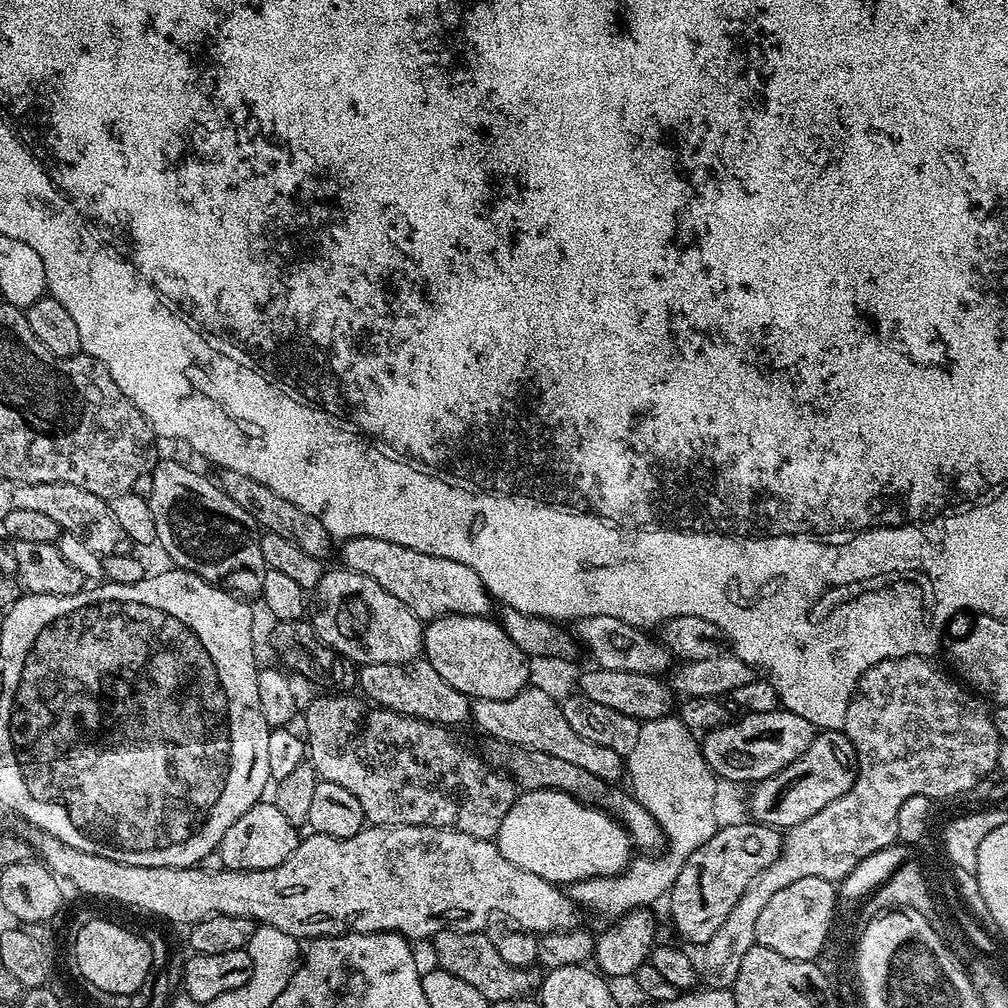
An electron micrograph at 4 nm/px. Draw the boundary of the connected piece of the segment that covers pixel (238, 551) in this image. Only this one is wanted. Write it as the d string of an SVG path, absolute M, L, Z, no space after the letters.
M161 459L153 467L152 485L147 496L150 510L154 513L154 526L158 526L156 535L159 547L164 547L171 563L178 568L185 568L202 577L206 582L216 584L228 592L234 592L241 598L259 597L264 591L264 559L260 549L262 529L238 502L226 498L215 479L207 480L200 472L179 464L176 460Z

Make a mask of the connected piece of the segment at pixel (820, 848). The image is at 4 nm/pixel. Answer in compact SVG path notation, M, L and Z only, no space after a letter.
M903 656L897 660L878 662L862 674L848 704L842 729L856 751L854 786L850 786L842 798L834 798L830 806L822 806L818 814L810 814L806 822L798 822L798 826L783 833L784 845L780 848L780 857L770 862L770 866L762 870L754 882L750 882L746 894L742 894L734 910L730 910L726 922L722 922L722 926L714 930L714 938L702 946L701 952L704 953L698 956L698 972L707 987L731 989L742 967L742 957L750 946L756 944L756 927L762 909L770 898L774 898L774 894L778 894L778 890L790 886L790 882L798 882L798 878L826 878L841 882L864 858L897 843L898 810L906 798L914 798L914 794L929 796L933 802L940 802L947 796L960 798L966 790L996 772L1001 738L992 721L990 708L959 679L951 675L948 677L938 665L932 663L936 662L927 656Z

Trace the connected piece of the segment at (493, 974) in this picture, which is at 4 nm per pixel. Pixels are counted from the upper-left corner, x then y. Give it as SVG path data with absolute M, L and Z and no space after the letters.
M440 932L431 941L430 947L436 951L435 963L442 970L454 974L454 978L462 978L462 982L470 982L474 990L481 992L488 1001L522 1000L531 997L538 988L538 976L535 971L512 966L494 950L487 935L479 932Z

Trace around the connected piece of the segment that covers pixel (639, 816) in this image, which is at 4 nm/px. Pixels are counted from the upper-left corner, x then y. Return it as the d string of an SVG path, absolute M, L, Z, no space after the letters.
M491 738L483 741L483 755L489 765L503 770L507 775L516 781L517 785L524 790L546 790L547 788L560 788L564 792L570 793L583 800L585 804L594 804L597 808L604 809L610 816L615 816L628 832L633 845L641 853L656 854L665 847L666 839L664 832L660 829L659 823L654 815L646 810L635 796L625 793L622 789L616 788L615 783L594 778L594 774L581 770L579 766L574 766L571 762L566 762L562 758L554 758L554 754L542 754L542 750L530 750L529 748L519 748L517 744L508 744L504 740L494 740Z

